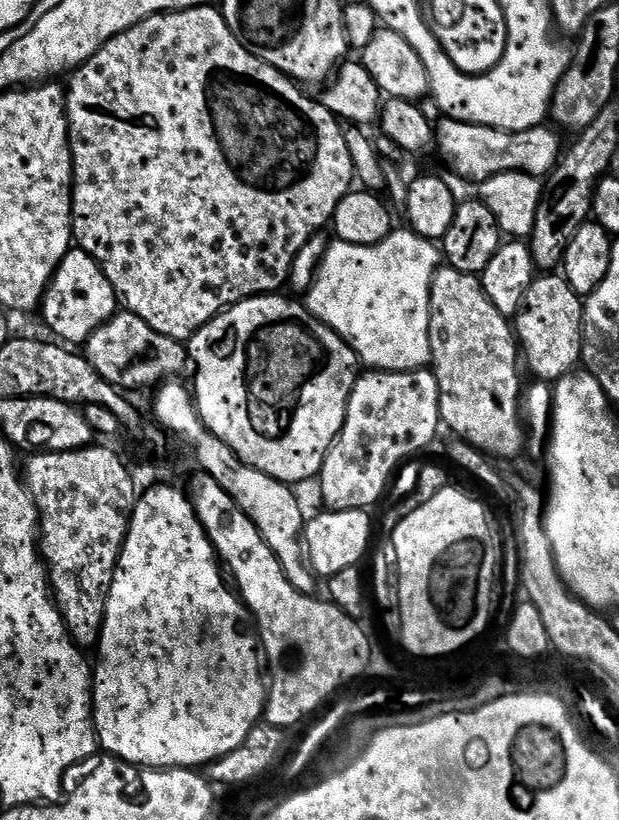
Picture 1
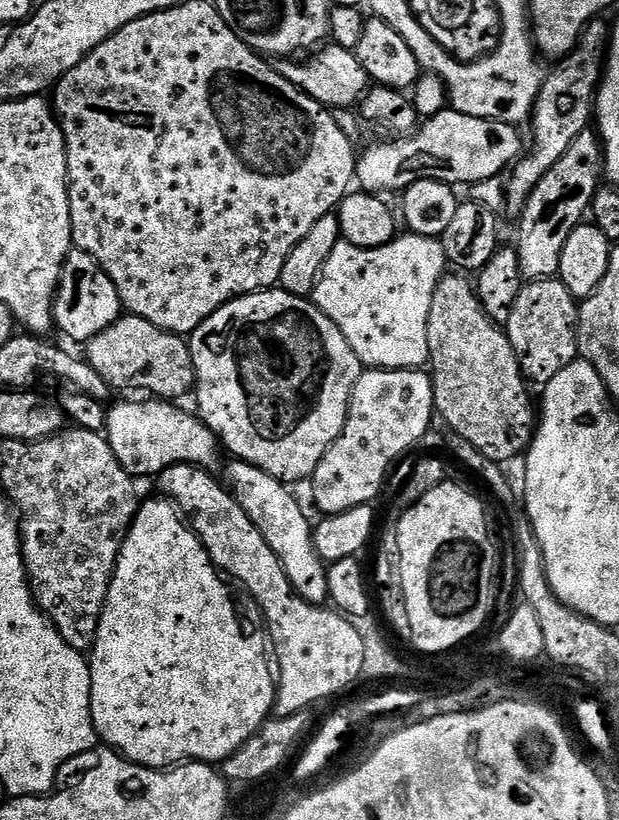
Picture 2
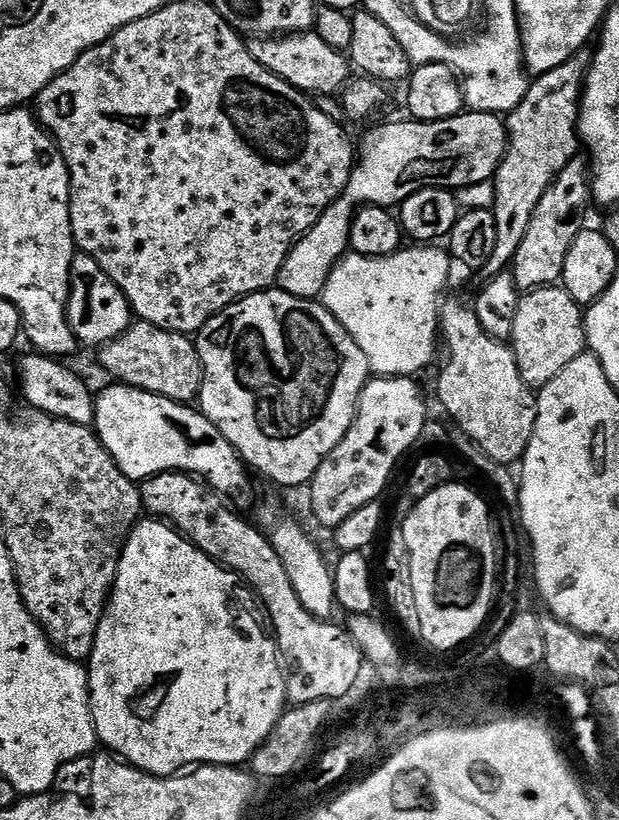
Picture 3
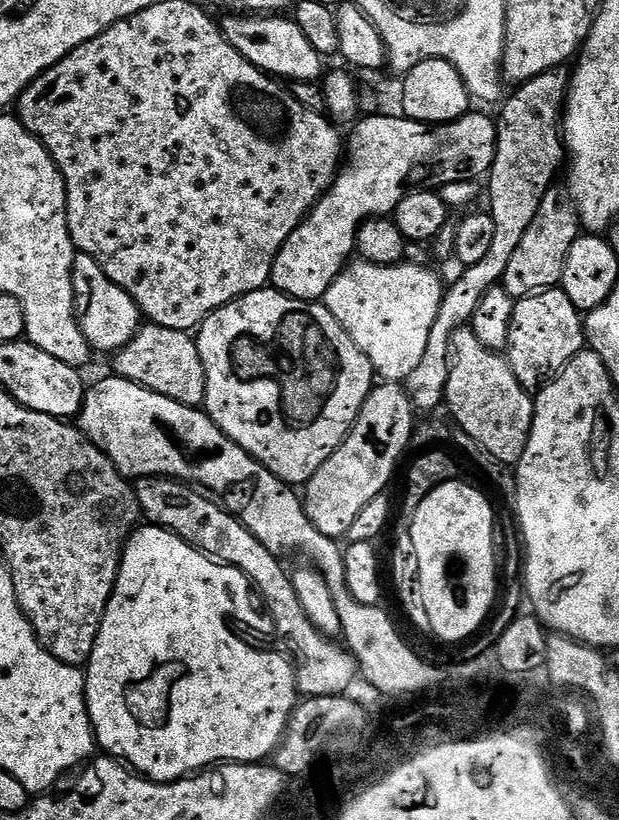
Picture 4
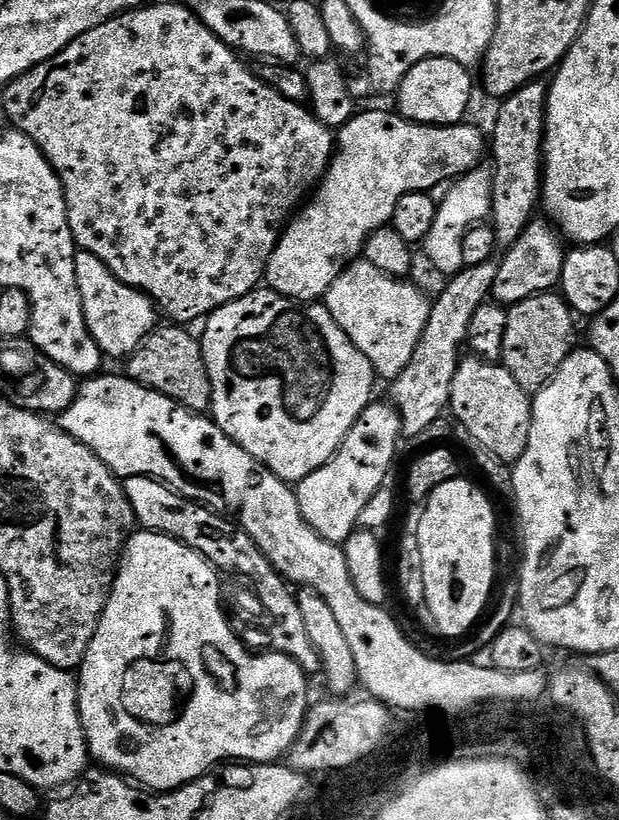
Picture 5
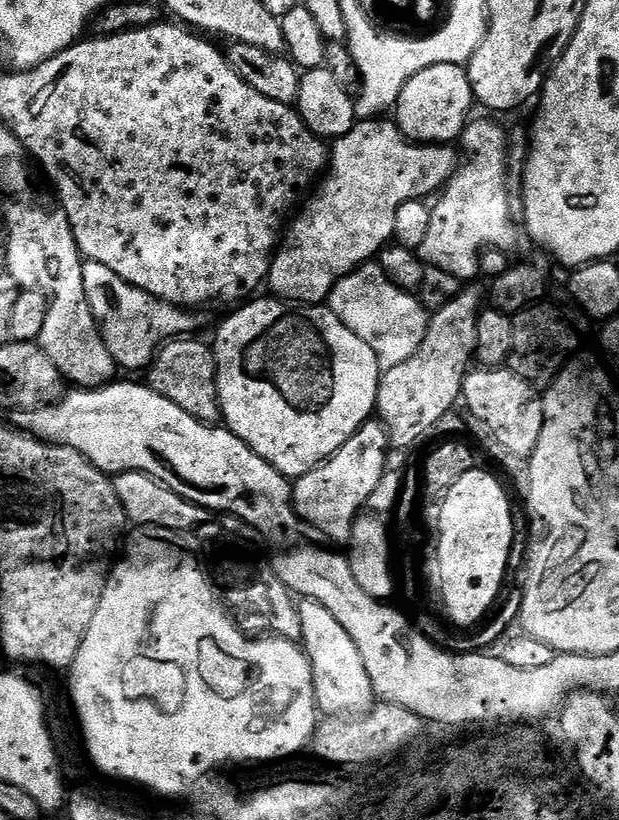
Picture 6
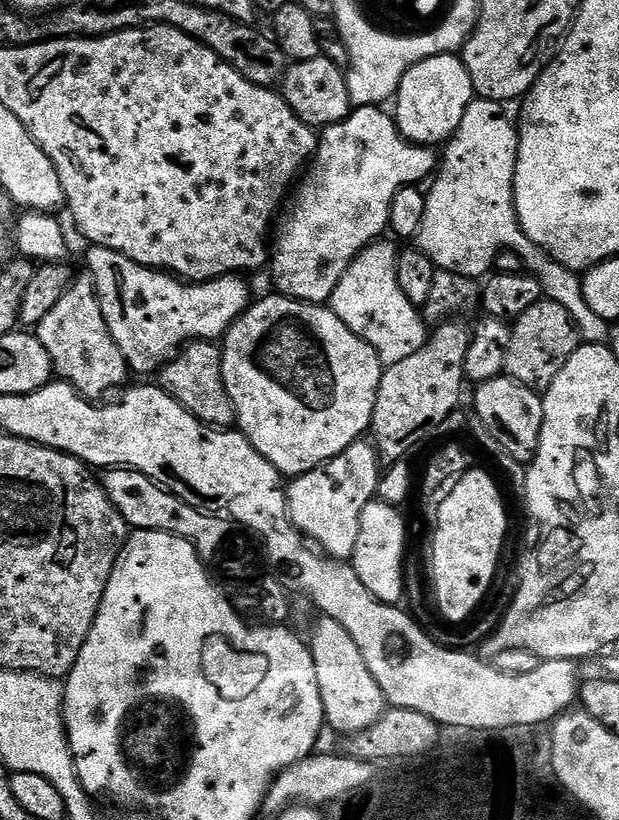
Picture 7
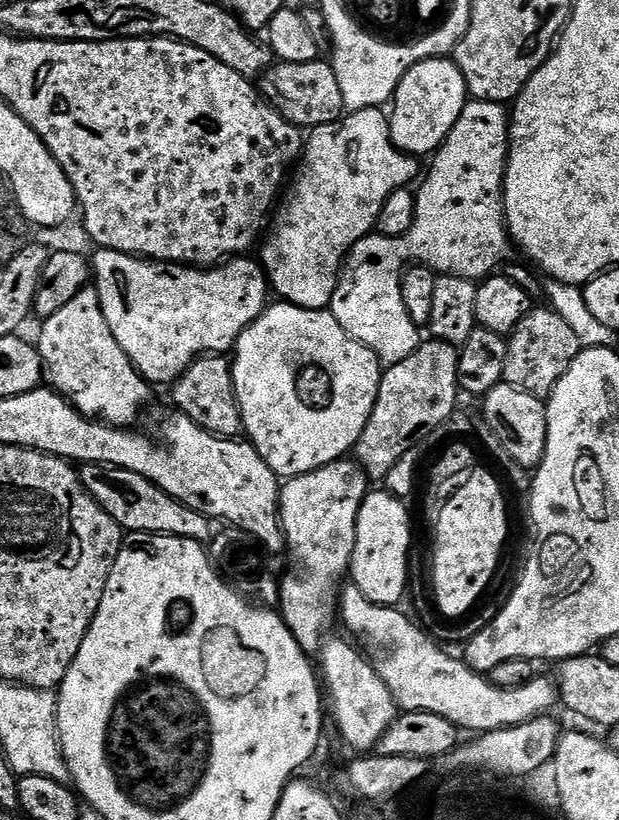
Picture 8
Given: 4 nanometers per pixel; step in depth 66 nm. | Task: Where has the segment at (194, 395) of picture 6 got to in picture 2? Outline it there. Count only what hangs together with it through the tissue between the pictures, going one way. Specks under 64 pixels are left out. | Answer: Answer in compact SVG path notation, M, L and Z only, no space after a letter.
M131 314L121 315L102 334L87 341L86 361L108 383L112 390L133 388L144 391L152 398L165 402L180 402L184 395L191 393L196 387L196 371L192 361L192 350L185 337L167 332L146 318L138 318Z

